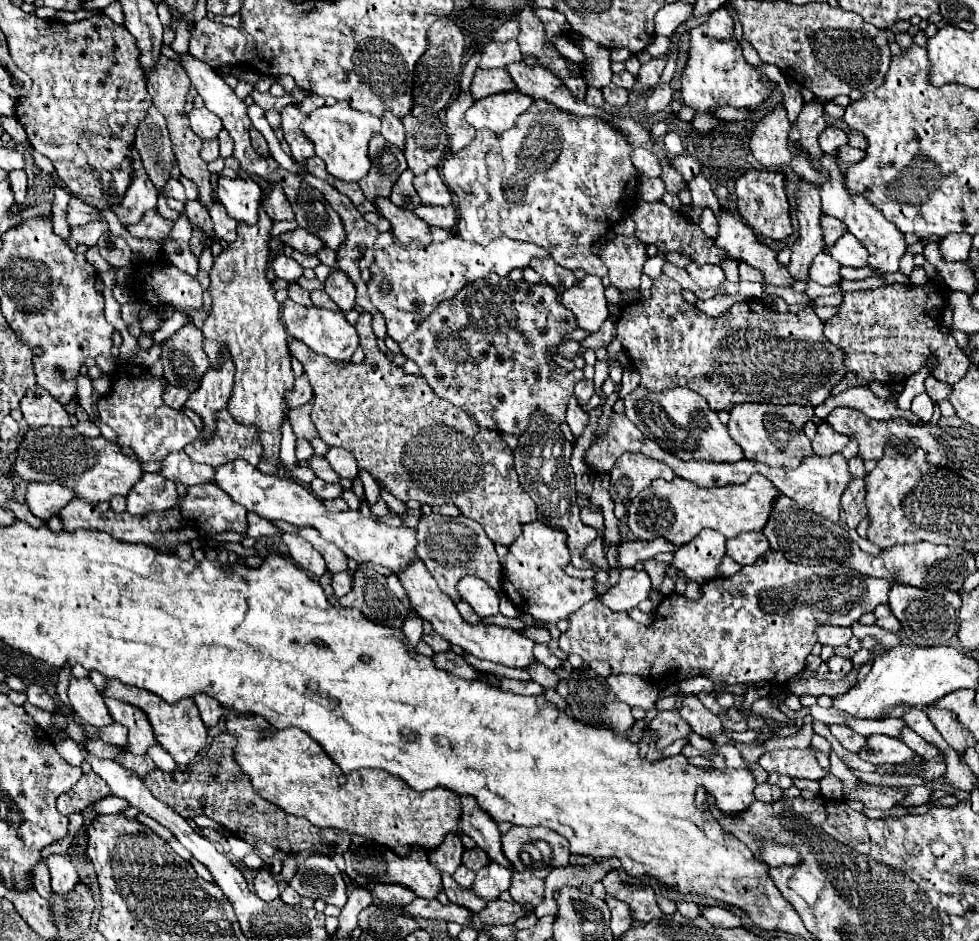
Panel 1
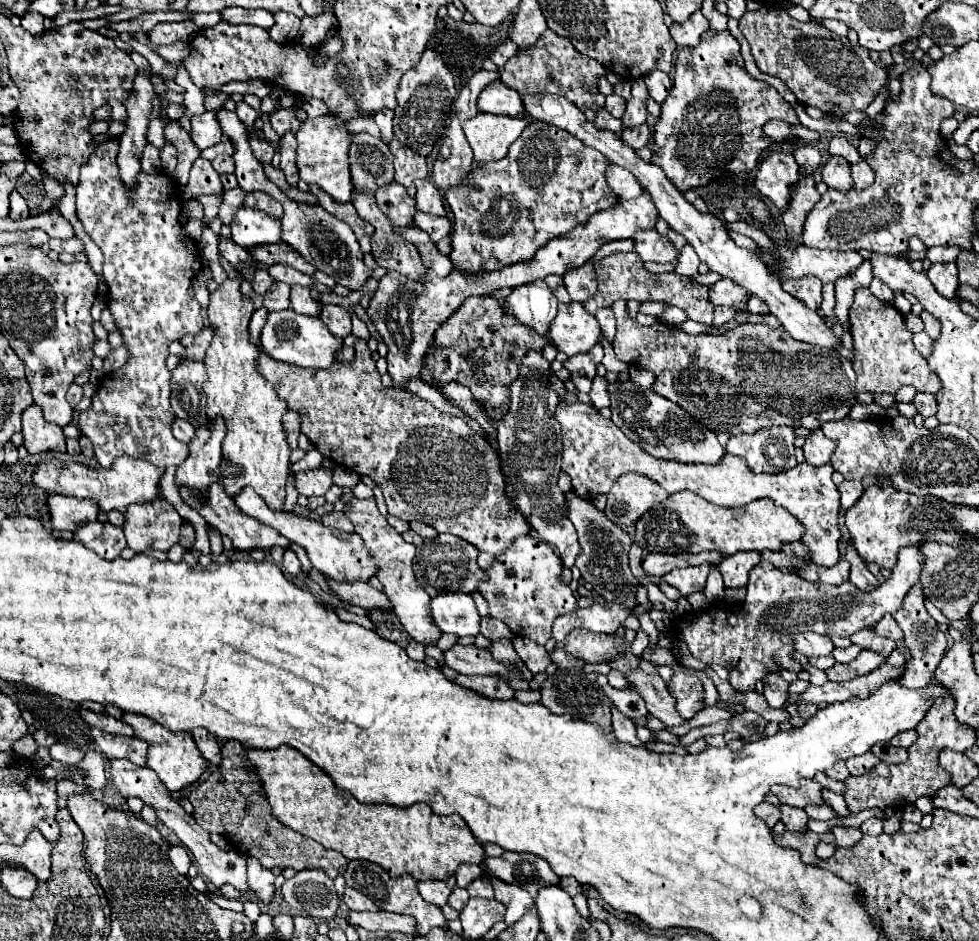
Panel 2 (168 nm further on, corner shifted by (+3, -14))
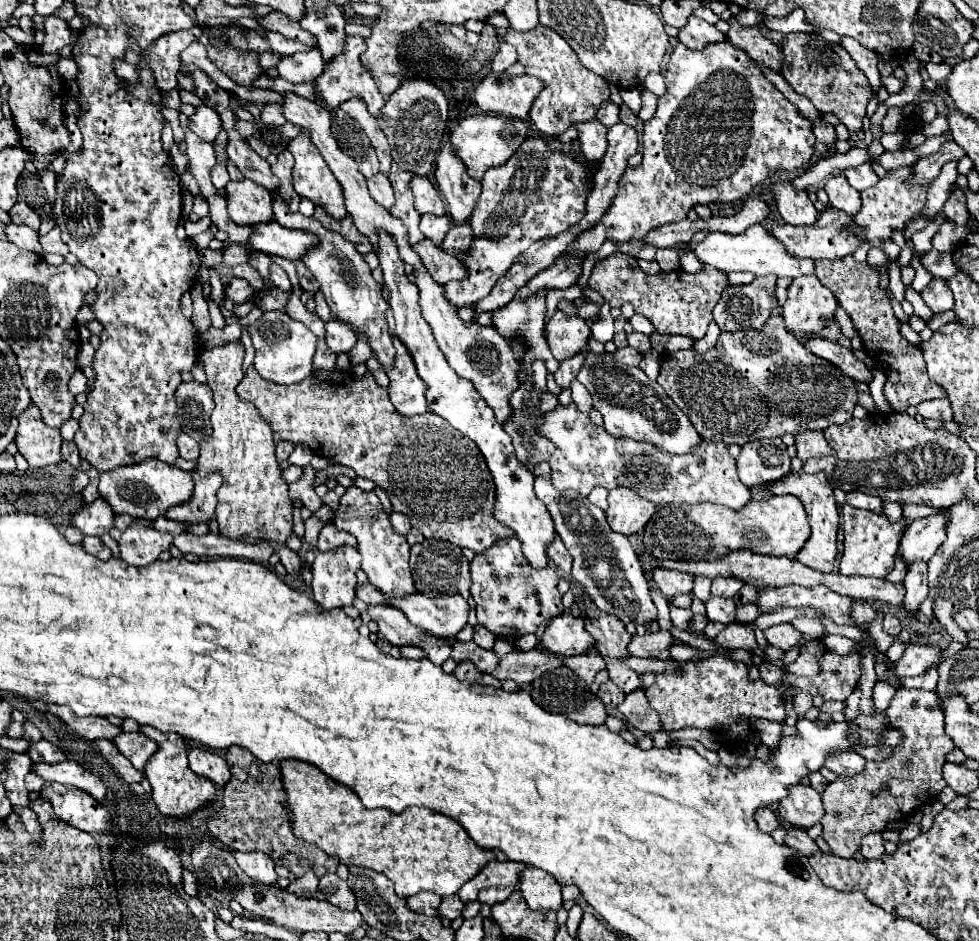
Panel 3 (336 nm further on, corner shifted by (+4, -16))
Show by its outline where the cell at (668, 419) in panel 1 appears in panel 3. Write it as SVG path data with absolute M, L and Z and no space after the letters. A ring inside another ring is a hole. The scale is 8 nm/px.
M583 350L585 362L577 374L577 380L591 392L593 408L601 412L605 430L615 436L629 436L639 442L655 444L667 452L693 452L701 442L701 436L693 432L689 418L677 408L677 404L667 396L667 392L653 380L645 376L639 366L625 366L615 360L613 354L603 352L603 356Z

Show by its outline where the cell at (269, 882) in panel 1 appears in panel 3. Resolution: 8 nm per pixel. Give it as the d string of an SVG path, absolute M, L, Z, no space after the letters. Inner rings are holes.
M233 852L237 864L247 872L247 876L263 882L263 884L275 884L277 874L275 874L275 864L273 860L263 854L263 852Z

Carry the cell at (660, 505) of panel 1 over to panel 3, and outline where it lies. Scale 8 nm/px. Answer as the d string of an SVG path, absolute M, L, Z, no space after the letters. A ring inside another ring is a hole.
M773 496L767 502L751 502L741 510L715 504L683 504L657 508L645 526L643 544L659 560L715 560L733 550L751 550L755 554L787 556L795 560L797 552L811 536L805 508L795 496Z

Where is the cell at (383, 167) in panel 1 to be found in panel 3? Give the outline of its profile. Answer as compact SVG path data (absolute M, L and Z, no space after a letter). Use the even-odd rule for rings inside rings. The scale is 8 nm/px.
M337 108L335 110L335 116L331 118L331 132L333 132L339 148L357 162L359 172L365 178L379 172L379 160L377 160L375 150L371 148L365 132L341 108Z

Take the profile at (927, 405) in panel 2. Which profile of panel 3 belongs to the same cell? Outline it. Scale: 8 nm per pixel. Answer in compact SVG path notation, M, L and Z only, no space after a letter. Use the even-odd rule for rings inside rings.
M947 398L927 400L927 402L917 406L917 412L919 412L921 418L935 418L935 420L941 420L941 422L953 420L953 412L951 412L951 406L949 406Z

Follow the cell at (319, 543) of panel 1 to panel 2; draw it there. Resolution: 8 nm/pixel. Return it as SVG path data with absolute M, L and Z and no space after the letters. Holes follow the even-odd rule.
M324 576L324 580L338 594L338 598L342 602L350 604L350 606L360 606L364 610L370 610L370 608L390 610L386 594L374 590L370 584L364 584L364 582L340 582L340 580L332 580L332 578L326 578L326 576Z

